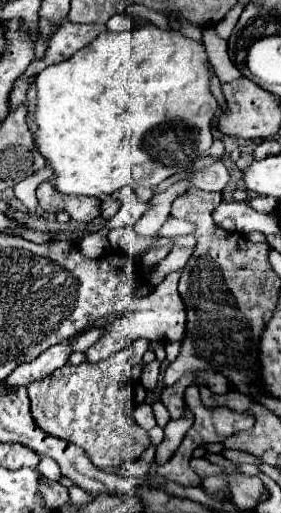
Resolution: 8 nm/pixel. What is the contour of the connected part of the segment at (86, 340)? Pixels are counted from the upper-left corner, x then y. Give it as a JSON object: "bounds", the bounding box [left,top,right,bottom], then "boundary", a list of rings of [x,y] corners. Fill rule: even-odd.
{"bounds":[72,328,102,352],"boundary":[[[94,328],[92,332],[86,332],[72,344],[72,352],[86,352],[100,338],[100,334],[102,334],[102,330],[98,330],[98,328]]]}

